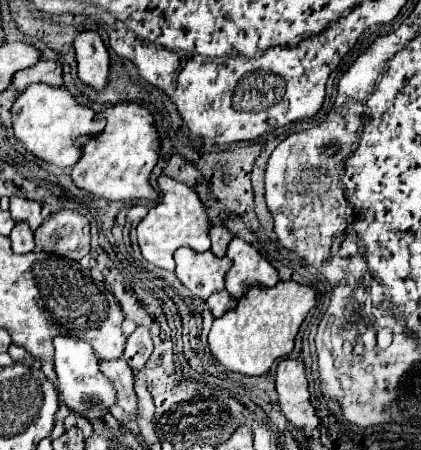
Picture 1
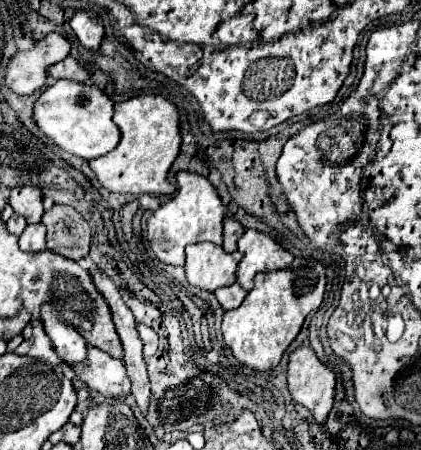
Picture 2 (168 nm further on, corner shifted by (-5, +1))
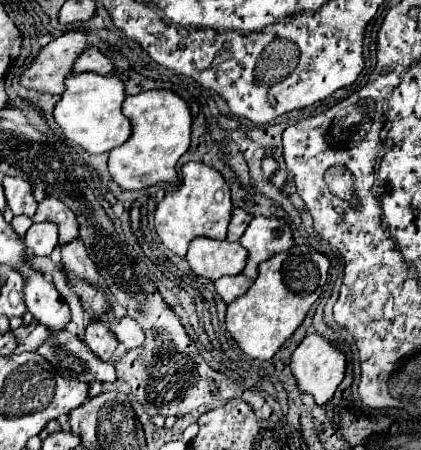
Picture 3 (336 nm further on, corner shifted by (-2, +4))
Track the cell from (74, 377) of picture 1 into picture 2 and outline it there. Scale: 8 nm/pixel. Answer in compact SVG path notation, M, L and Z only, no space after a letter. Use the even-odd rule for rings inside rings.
M43 304L41 318L43 318L45 332L51 338L59 358L69 366L85 366L87 360L85 338L73 326L59 322L59 314L51 304Z

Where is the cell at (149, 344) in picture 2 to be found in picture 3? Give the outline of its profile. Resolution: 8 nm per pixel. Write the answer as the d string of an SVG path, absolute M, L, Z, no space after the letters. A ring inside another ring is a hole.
M122 317L118 321L118 325L114 325L114 329L110 329L110 333L116 335L116 339L126 347L126 349L134 349L140 347L144 341L144 331L140 329L140 325L130 319L130 317Z

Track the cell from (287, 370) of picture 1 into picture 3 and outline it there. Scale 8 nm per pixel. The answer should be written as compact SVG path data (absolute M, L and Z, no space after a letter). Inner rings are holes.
M310 331L304 341L298 345L298 349L292 353L292 363L290 369L298 381L298 387L302 393L310 393L314 395L318 405L326 405L328 399L332 399L334 391L338 389L338 385L344 379L344 371L346 371L346 355L334 347L328 339L324 339L322 335Z

